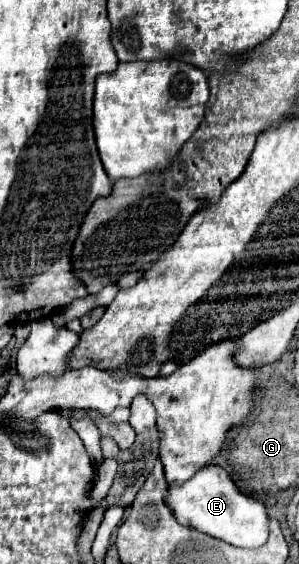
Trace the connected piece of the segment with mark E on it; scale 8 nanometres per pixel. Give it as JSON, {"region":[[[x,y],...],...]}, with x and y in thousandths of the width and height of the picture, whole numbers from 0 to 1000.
{"region":[[[682,826],[635,851],[562,858],[548,887],[595,926],[676,940],[682,947],[702,947],[776,968],[870,972],[896,954],[896,911],[883,894],[809,876],[769,851],[763,837],[736,826]]]}

